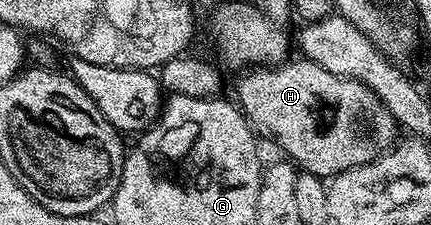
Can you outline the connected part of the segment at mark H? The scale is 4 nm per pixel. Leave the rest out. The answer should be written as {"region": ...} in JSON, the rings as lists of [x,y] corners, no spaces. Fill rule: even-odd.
{"region":[[[296,59],[246,71],[249,73],[237,80],[235,100],[248,118],[254,133],[258,137],[266,136],[267,139],[274,140],[300,171],[320,178],[332,178],[340,172],[346,172],[348,168],[369,164],[398,139],[399,121],[396,115],[388,112],[376,94],[363,86],[363,82],[331,74],[331,70],[323,70],[323,66],[310,60]]]}

